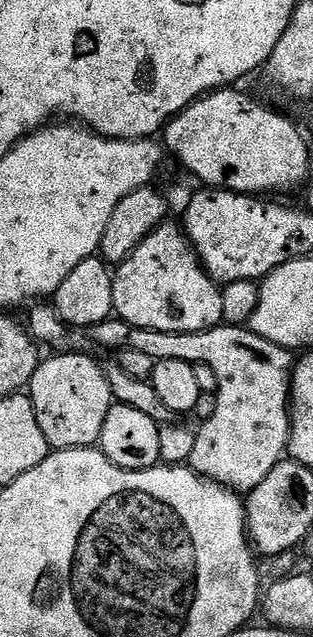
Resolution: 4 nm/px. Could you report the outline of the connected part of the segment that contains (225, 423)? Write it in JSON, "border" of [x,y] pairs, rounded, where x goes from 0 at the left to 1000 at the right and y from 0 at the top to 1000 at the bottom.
{"border":[[[355,499],[294,518],[326,546],[419,546],[476,556],[492,567],[575,562],[588,568],[674,578],[696,595],[690,650],[642,661],[626,700],[601,732],[655,754],[687,754],[738,772],[792,776],[917,714],[927,694],[930,554],[856,537],[786,512],[700,512],[658,521],[527,521],[419,515],[409,505]]]}

